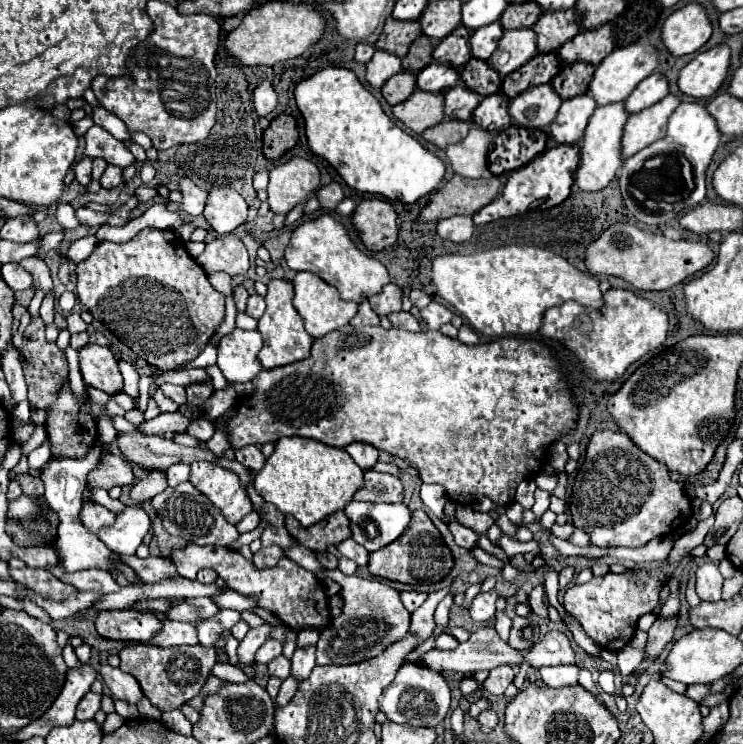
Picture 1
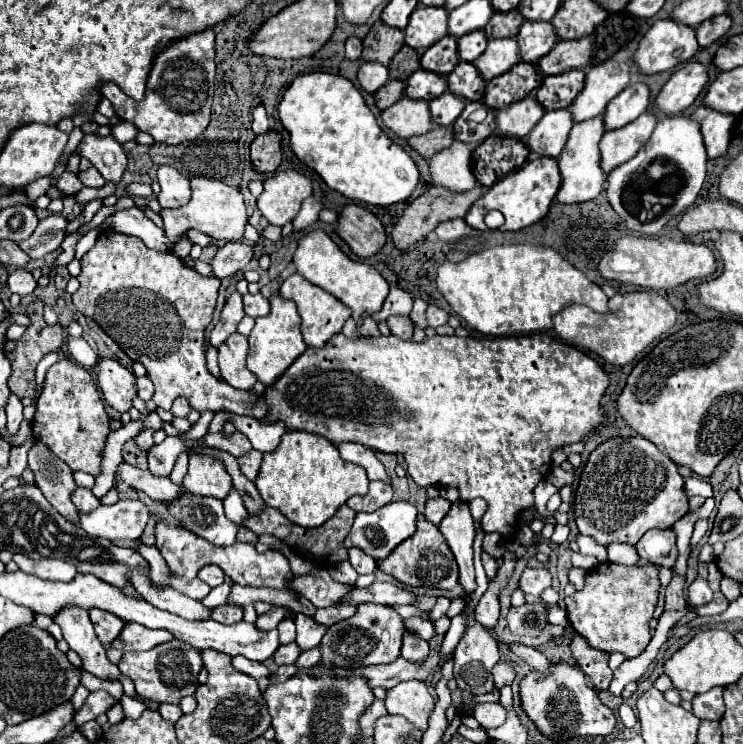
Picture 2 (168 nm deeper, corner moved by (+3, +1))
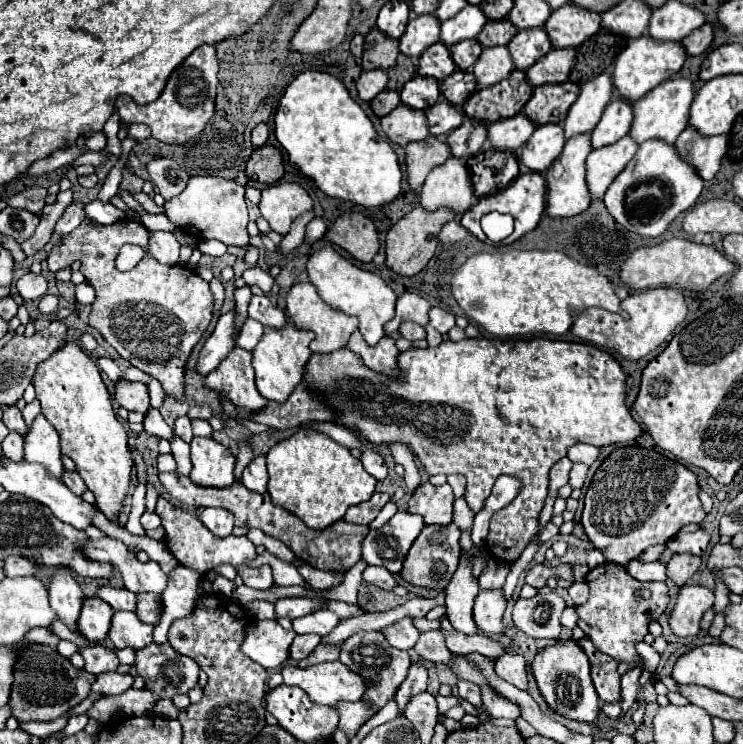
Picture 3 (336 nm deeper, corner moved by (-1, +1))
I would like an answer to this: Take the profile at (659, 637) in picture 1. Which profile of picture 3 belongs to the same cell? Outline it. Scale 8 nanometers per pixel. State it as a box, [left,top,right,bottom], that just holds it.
[667,553,701,587]

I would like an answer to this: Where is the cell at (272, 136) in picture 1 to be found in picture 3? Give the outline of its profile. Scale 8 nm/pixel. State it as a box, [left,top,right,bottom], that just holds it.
[245,145,283,185]

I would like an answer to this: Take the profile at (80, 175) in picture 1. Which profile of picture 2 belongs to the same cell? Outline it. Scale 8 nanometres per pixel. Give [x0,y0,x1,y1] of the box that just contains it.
[57,169,83,195]

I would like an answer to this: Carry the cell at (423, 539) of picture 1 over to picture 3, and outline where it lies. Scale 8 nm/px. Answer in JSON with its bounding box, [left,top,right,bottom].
[401,523,461,591]

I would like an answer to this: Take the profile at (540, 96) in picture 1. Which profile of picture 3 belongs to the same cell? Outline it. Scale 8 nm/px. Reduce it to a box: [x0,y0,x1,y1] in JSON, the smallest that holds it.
[487,115,535,151]

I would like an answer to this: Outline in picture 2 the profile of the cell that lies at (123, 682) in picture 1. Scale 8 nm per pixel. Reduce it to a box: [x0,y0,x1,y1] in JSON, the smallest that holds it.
[53,607,121,681]

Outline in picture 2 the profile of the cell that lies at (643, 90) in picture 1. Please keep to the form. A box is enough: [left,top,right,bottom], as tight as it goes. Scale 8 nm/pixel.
[605,83,651,129]

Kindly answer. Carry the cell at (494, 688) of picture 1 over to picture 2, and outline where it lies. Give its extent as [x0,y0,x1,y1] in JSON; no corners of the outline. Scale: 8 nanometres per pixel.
[493,661,515,689]

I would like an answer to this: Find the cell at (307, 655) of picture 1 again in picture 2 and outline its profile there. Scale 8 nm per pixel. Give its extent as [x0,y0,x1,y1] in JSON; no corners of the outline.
[295,613,327,651]

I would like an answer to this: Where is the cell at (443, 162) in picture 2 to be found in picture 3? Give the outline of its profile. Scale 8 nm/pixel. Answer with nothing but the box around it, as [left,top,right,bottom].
[419,157,473,215]

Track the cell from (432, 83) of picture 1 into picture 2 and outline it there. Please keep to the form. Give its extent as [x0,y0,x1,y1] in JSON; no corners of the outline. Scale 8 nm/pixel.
[405,69,447,101]

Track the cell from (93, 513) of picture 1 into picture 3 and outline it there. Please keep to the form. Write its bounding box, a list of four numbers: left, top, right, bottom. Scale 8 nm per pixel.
[61,471,87,495]

